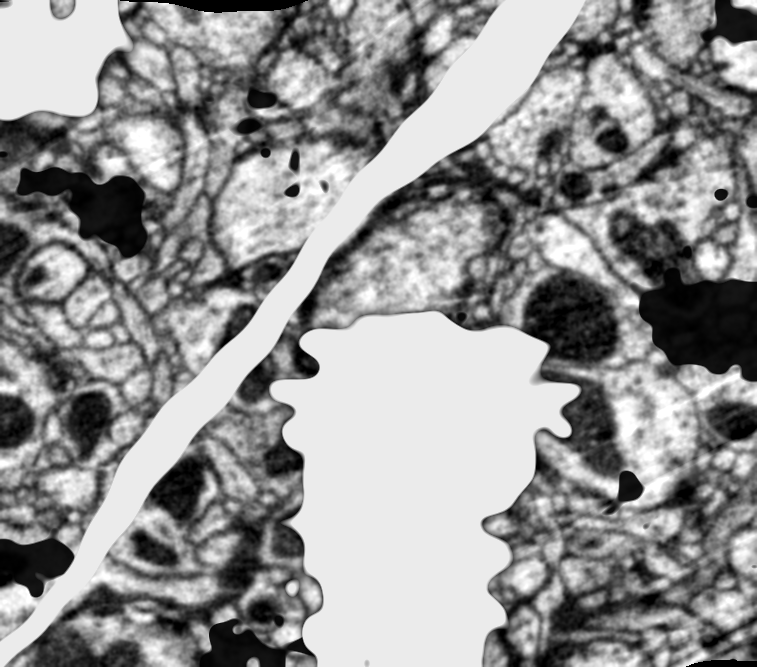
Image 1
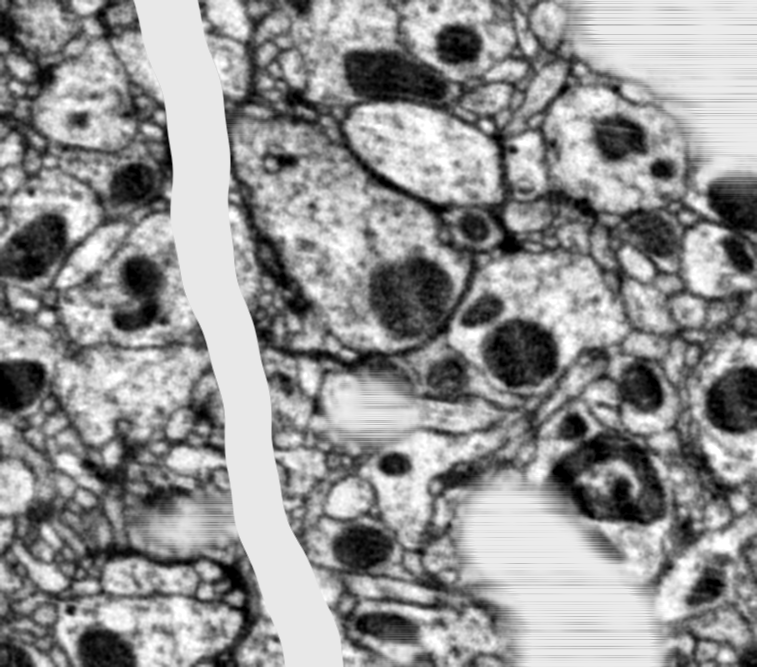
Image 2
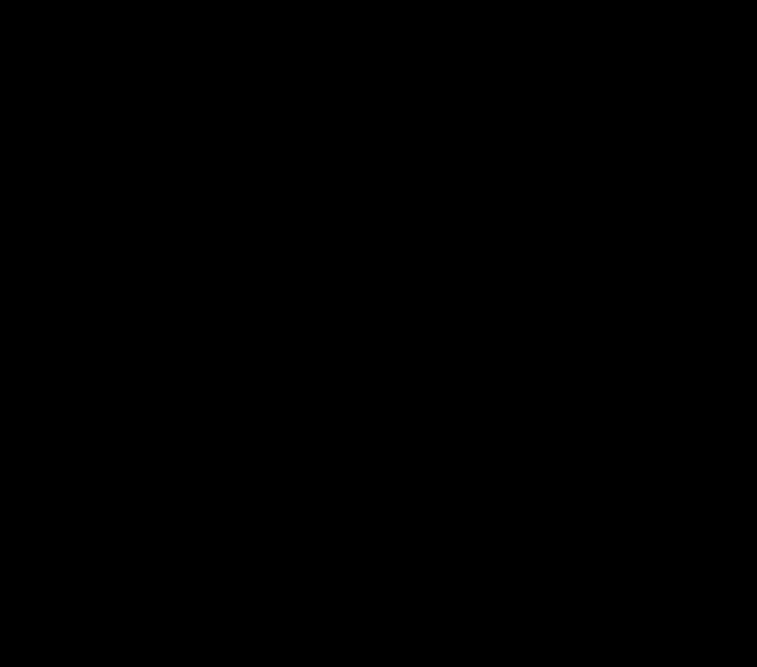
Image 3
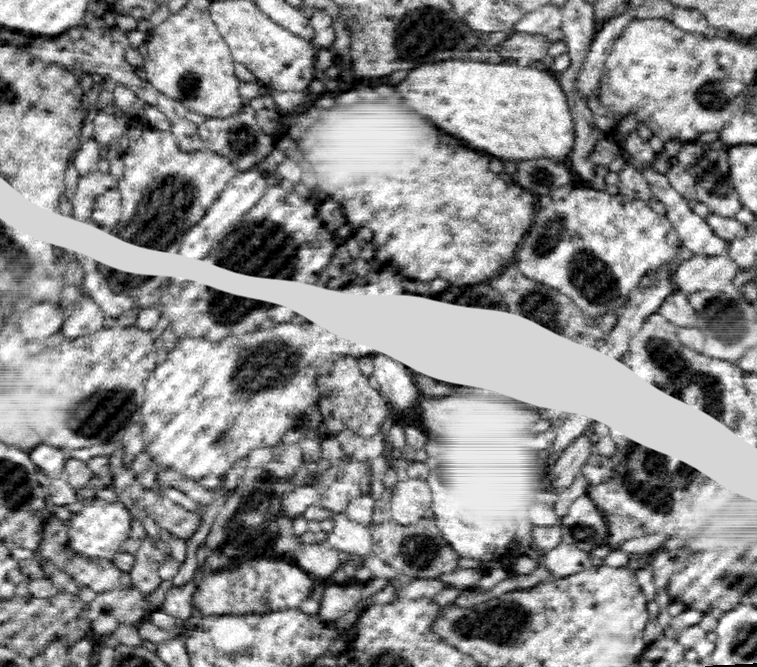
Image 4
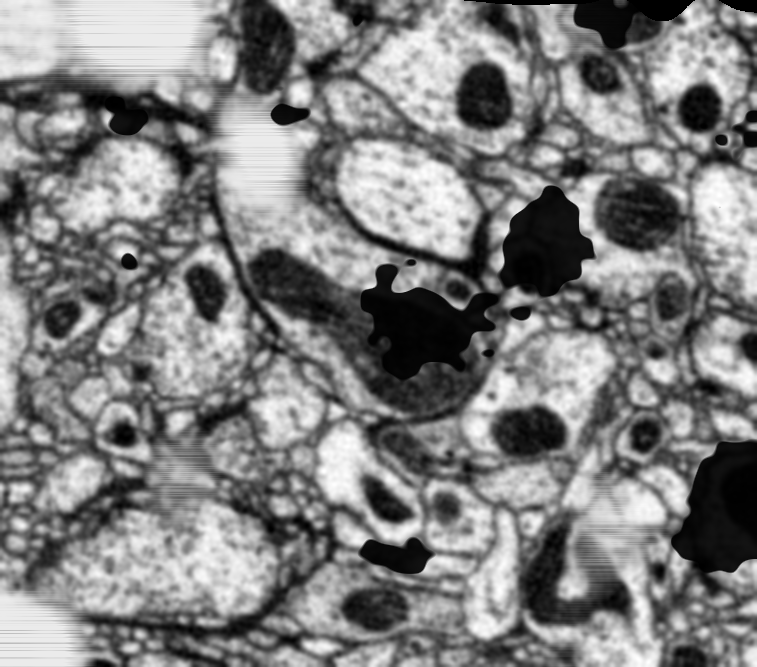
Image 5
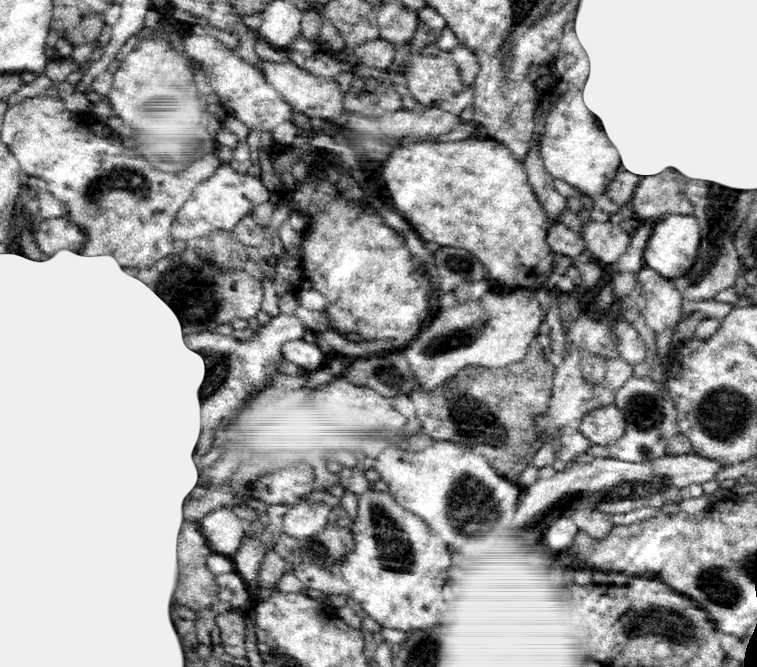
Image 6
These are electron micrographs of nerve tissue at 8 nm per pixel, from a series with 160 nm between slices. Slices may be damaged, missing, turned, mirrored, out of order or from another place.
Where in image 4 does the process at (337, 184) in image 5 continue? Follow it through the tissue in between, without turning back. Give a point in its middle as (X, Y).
(511, 113)

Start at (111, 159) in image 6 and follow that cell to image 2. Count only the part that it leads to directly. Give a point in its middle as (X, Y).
(51, 213)

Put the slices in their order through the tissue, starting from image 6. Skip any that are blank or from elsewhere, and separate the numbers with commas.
6, 1, 4, 2, 5

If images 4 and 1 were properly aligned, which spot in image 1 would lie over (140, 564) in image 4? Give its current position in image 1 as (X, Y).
(702, 578)

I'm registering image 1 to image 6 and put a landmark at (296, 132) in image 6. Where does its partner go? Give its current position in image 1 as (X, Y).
(468, 165)

